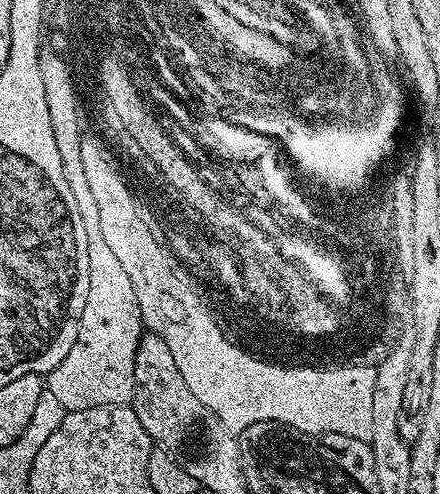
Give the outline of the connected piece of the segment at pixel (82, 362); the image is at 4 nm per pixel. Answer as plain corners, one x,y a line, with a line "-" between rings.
65,129
55,134
64,179
68,186
72,186
72,198
76,198
76,210
84,222
84,235
88,241
88,302
84,302
84,314
80,314
80,326
72,350
68,350
60,366
45,377
45,387
67,412
88,410
92,406
130,404
134,398
134,359
138,342
144,335
142,311
128,273
104,239
100,209
96,207
92,190
88,190
88,178
81,162
81,139

